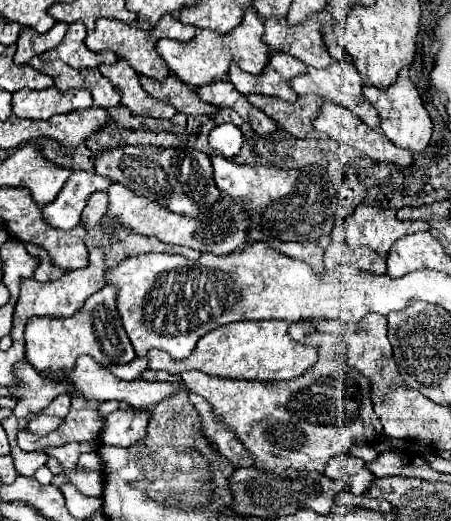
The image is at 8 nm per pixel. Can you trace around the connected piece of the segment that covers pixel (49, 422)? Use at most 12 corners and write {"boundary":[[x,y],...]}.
{"boundary":[[34,416],[28,430],[48,434],[62,424],[54,416]]}

